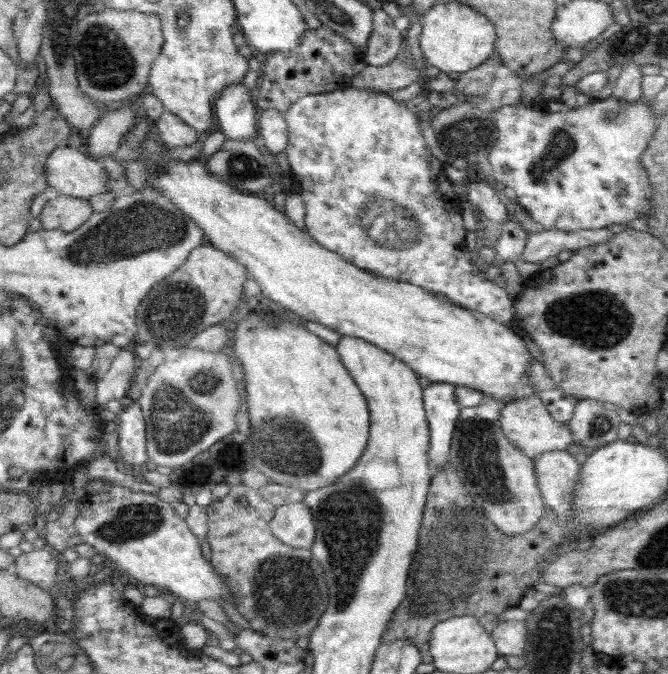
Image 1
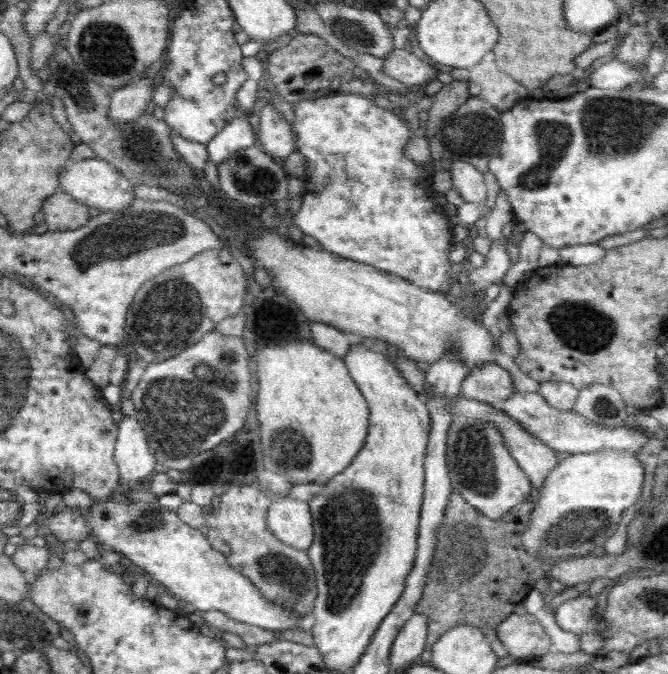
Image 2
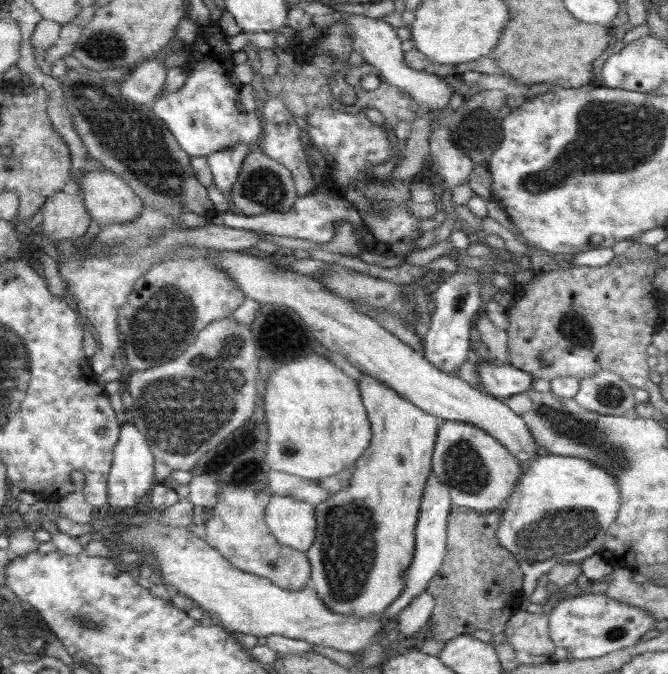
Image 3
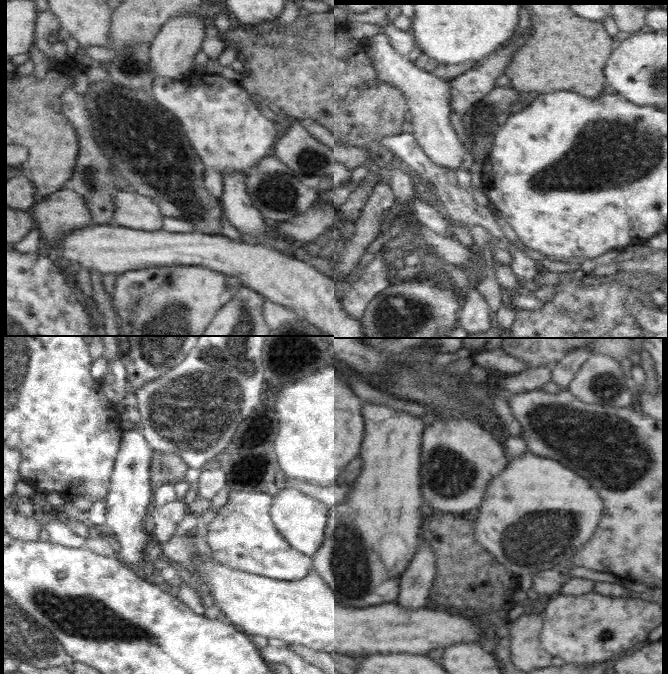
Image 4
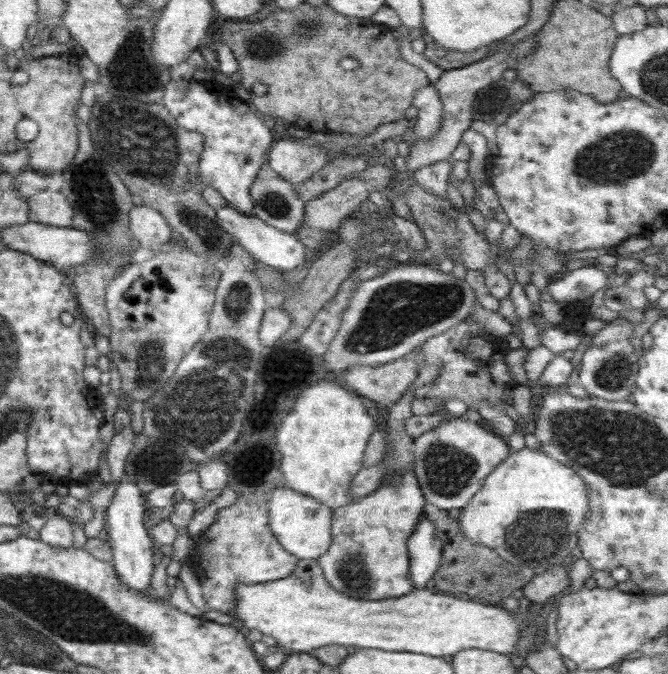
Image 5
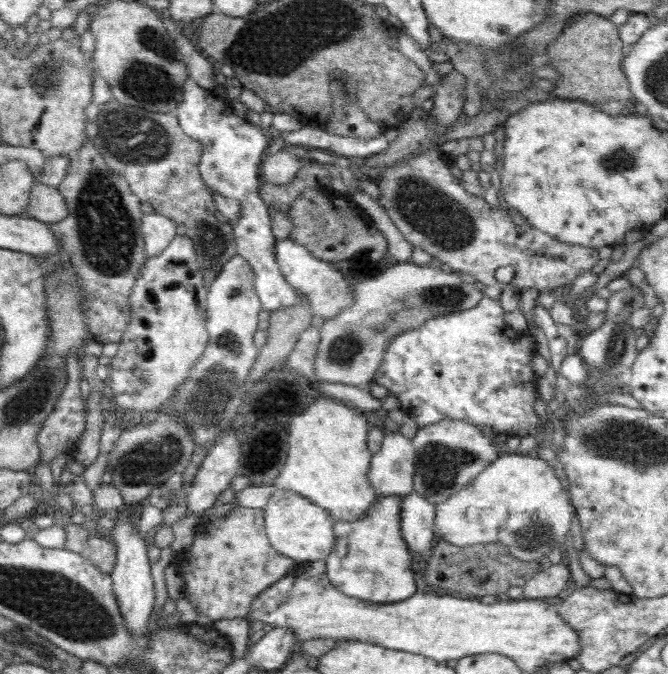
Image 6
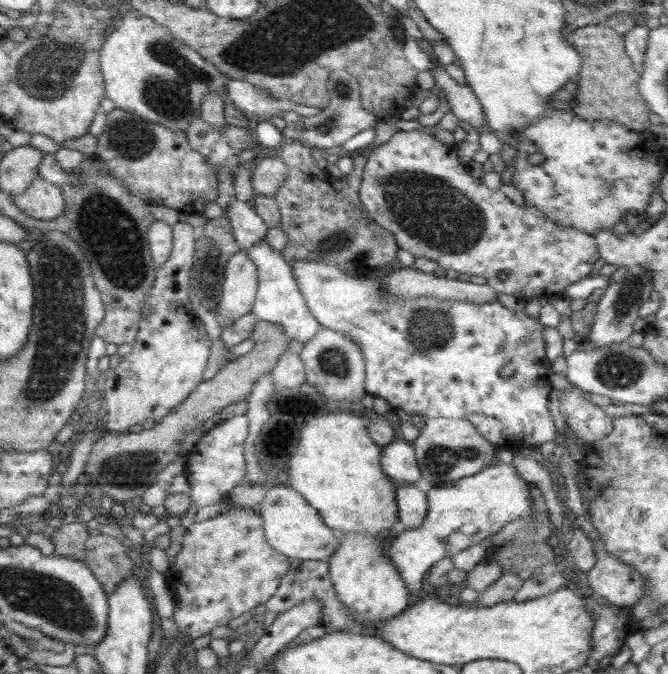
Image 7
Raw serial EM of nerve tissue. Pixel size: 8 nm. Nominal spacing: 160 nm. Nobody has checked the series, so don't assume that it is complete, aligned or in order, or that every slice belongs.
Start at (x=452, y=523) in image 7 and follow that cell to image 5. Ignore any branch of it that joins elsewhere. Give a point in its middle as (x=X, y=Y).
(x=530, y=510)

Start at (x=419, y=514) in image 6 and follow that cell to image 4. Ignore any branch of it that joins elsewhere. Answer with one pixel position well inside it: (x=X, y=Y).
(x=416, y=584)

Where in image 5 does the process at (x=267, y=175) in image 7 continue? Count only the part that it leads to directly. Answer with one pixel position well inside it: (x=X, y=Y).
(x=294, y=162)

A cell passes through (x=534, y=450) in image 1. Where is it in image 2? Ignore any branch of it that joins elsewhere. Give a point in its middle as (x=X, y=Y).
(x=562, y=431)

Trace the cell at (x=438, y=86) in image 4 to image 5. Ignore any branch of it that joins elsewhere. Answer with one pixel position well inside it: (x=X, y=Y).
(x=428, y=101)

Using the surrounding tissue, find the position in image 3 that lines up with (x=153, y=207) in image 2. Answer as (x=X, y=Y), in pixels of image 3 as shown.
(x=153, y=207)

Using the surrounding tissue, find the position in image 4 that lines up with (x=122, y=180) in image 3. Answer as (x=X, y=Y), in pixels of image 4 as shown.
(x=129, y=178)

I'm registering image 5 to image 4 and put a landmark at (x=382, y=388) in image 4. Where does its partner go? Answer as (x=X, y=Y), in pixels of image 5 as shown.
(x=389, y=386)

